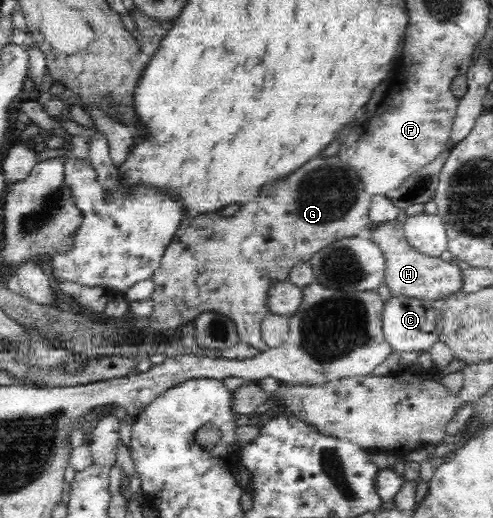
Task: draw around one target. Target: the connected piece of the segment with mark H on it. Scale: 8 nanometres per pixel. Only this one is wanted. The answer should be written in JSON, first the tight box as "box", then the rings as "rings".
{"box":[367,219,465,303],"rings":[[[395,219],[388,224],[380,224],[380,226],[372,228],[367,235],[378,244],[382,253],[384,253],[386,259],[384,279],[391,294],[419,298],[419,300],[431,303],[446,298],[453,292],[462,291],[462,268],[465,266],[457,261],[421,256],[421,254],[409,248],[403,232],[402,226]]]}

